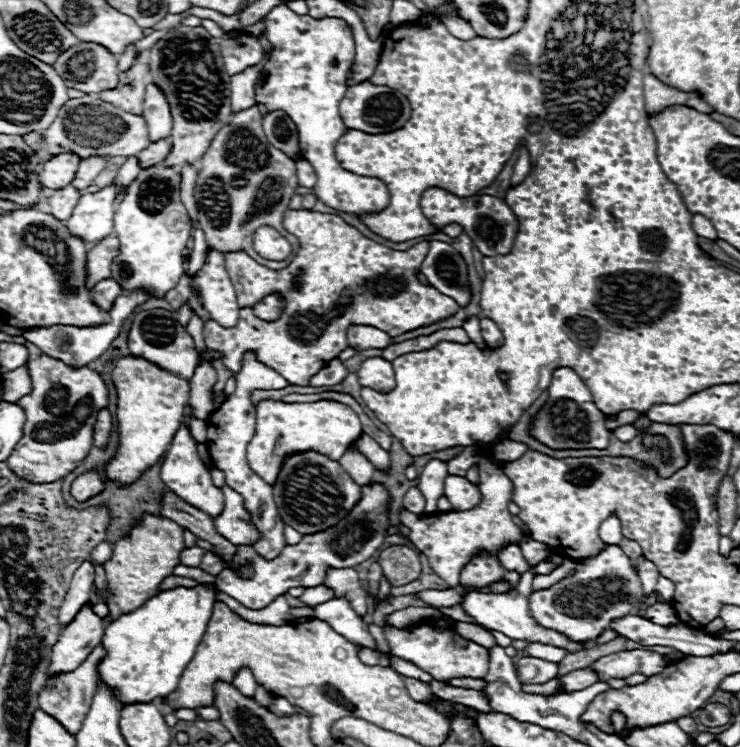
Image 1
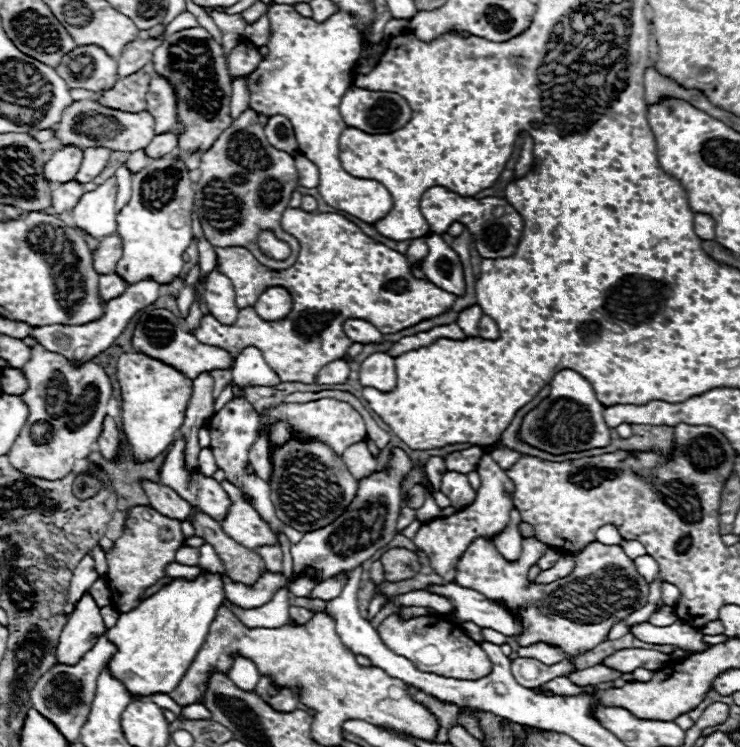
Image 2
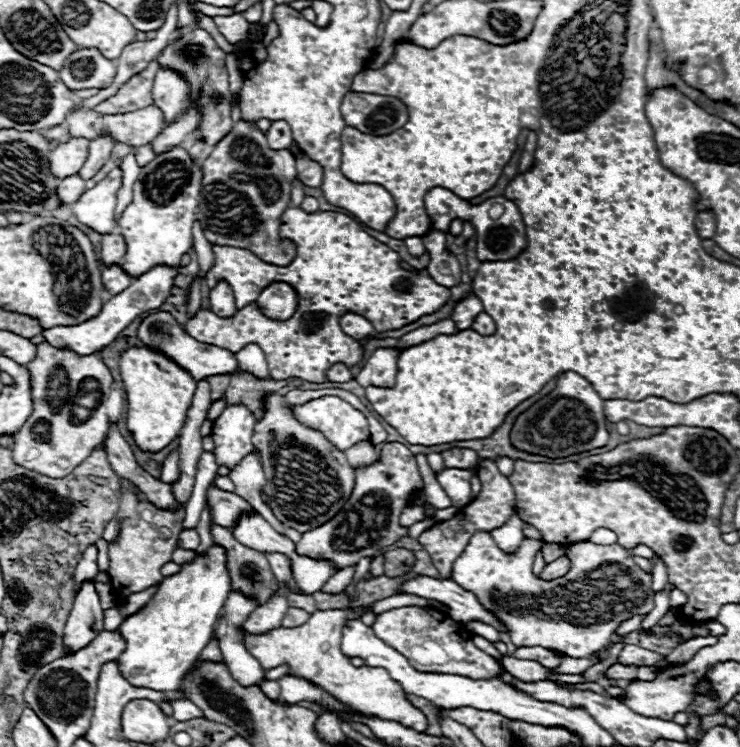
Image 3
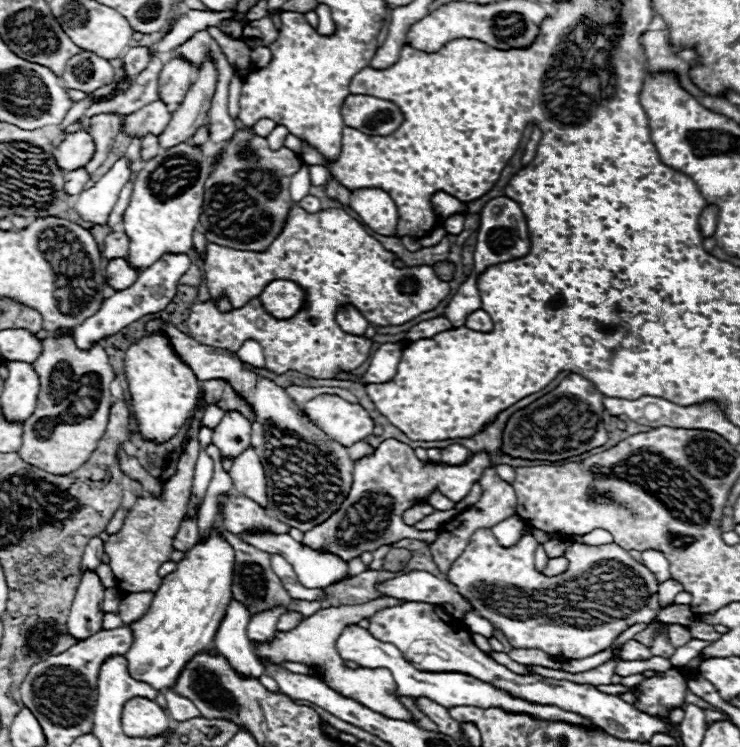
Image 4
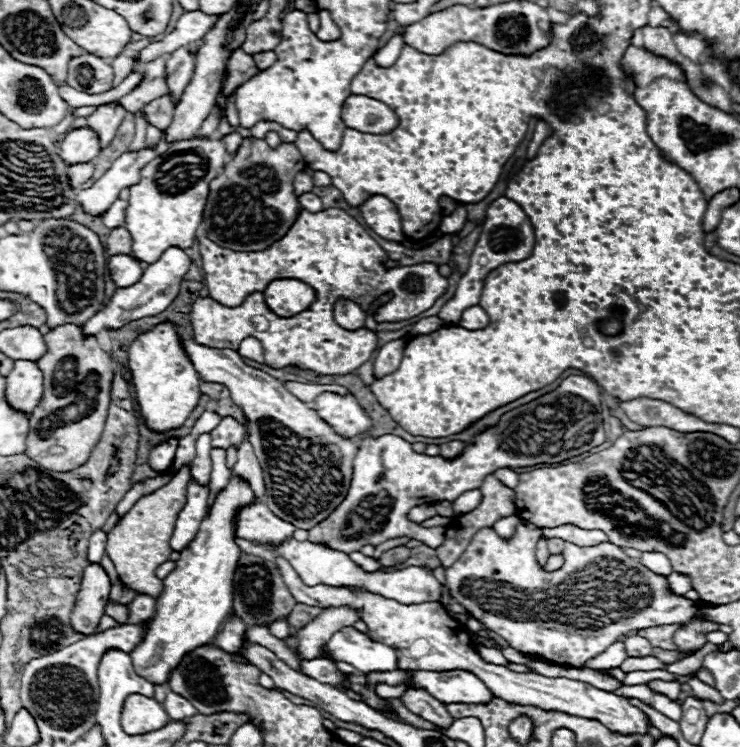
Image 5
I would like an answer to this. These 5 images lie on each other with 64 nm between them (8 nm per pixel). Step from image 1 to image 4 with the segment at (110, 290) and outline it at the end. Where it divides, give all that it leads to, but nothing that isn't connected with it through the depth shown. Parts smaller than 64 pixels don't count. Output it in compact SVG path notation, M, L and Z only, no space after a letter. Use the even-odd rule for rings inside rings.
M116 258L116 260L110 260L108 266L106 266L106 278L108 278L108 284L114 288L114 290L124 290L124 286L132 286L132 282L136 282L136 276L140 272L134 270L132 266L128 266L126 258Z

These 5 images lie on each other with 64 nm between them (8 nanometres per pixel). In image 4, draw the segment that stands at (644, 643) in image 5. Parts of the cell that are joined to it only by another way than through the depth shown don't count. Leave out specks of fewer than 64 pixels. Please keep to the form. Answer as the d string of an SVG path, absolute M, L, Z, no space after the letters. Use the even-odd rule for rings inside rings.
M628 640L622 646L622 660L648 660L648 658L652 658L650 648L640 644L638 640Z

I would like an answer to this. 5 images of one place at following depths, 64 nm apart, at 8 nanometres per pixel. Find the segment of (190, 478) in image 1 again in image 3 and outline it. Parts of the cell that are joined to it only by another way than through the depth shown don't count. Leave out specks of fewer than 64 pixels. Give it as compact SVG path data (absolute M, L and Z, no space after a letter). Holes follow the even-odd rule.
M170 452L168 458L164 460L164 466L162 466L162 474L160 474L160 480L166 482L166 484L172 484L176 478L180 476L180 468L178 468L178 452ZM214 486L208 488L208 504L212 506L212 518L214 518L214 524L218 526L226 526L232 530L232 526L236 526L236 518L240 518L242 512L256 512L244 498L240 498L238 494L232 494L232 492L224 492L224 490L218 490Z

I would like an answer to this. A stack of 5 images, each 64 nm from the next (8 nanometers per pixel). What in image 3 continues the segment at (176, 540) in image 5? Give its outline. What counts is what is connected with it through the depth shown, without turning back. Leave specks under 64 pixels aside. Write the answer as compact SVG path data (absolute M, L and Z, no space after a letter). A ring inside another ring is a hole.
M182 530L182 532L180 532L178 548L184 548L184 550L196 550L198 544L200 544L200 538L198 538L198 532L196 532L196 530Z

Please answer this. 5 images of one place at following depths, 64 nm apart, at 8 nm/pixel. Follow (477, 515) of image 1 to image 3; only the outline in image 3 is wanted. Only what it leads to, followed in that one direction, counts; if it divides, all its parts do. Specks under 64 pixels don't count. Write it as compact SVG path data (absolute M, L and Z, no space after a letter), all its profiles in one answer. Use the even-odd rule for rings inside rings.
M482 460L480 462L480 470L478 470L478 478L482 482L482 492L478 494L478 498L474 498L468 506L464 506L452 520L446 522L438 522L434 524L430 530L422 532L418 536L418 542L424 546L424 550L430 554L432 564L438 568L442 578L450 578L452 572L452 564L454 560L464 552L466 544L470 542L470 538L480 532L480 530L494 530L498 526L502 526L516 510L516 496L514 496L514 488L510 484L510 480L506 476L502 476L496 468L494 460Z

